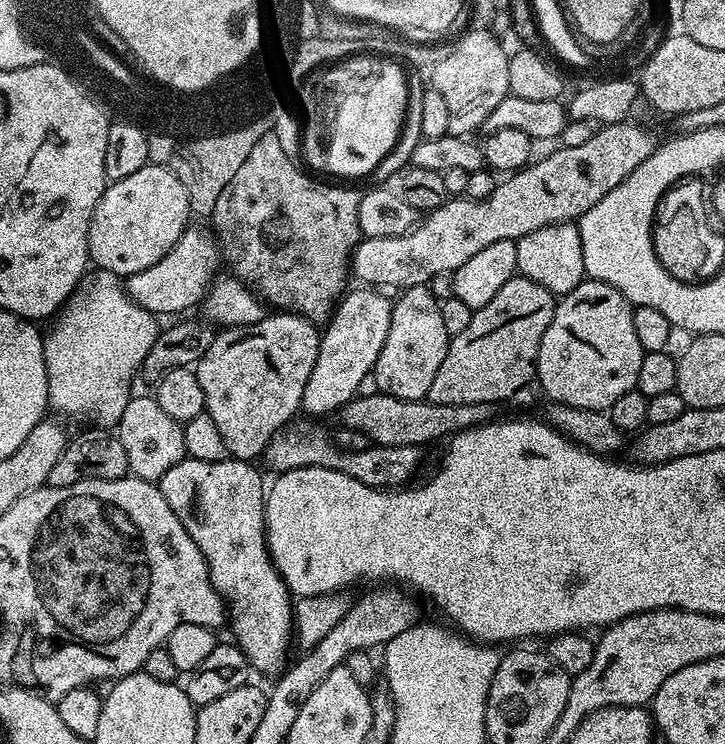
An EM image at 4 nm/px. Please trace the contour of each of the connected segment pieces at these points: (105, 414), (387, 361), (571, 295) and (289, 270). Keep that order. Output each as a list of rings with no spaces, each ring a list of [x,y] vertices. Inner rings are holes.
[[[96,268],[95,271],[84,273],[56,322],[52,333],[44,336],[49,405],[53,409],[57,408],[64,416],[81,416],[82,419],[92,420],[88,422],[102,428],[111,429],[119,425],[122,410],[126,410],[134,392],[132,375],[135,372],[137,375],[143,369],[146,354],[150,354],[150,346],[154,346],[162,331],[161,321],[156,313],[147,312],[145,308],[138,306],[138,302],[128,297],[121,277],[104,268]]]
[[[419,284],[413,288],[405,288],[395,297],[390,318],[390,330],[386,334],[386,342],[382,342],[382,354],[378,354],[378,362],[374,369],[374,381],[381,393],[404,400],[423,401],[430,390],[430,382],[434,382],[434,374],[438,374],[438,366],[442,366],[442,358],[446,358],[446,350],[450,337],[446,334],[446,326],[442,326],[440,300],[431,292],[431,287]]]
[[[585,278],[577,288],[562,297],[550,326],[546,326],[546,334],[542,334],[534,365],[535,379],[540,379],[552,402],[586,410],[607,410],[617,398],[622,398],[622,394],[635,389],[645,350],[638,342],[638,334],[634,334],[632,309],[633,305],[617,288],[591,278]]]
[[[267,136],[267,139],[260,141],[256,152],[253,153],[253,159],[254,162],[250,162],[245,167],[245,172],[241,172],[240,176],[236,176],[234,182],[230,182],[226,186],[226,190],[222,190],[222,195],[218,198],[218,206],[214,206],[210,217],[210,223],[213,224],[211,227],[218,237],[221,253],[226,257],[227,267],[229,264],[232,267],[229,268],[231,275],[235,276],[237,280],[241,280],[249,290],[255,292],[265,305],[281,304],[279,307],[285,312],[294,312],[296,315],[305,316],[307,320],[313,322],[327,321],[334,311],[334,305],[346,291],[344,283],[350,280],[352,252],[362,239],[358,226],[358,206],[360,205],[361,193],[355,192],[352,188],[339,188],[336,184],[319,184],[318,181],[311,180],[306,173],[300,172],[302,168],[299,163],[291,165],[288,164],[287,160],[284,160],[284,153],[280,150],[280,145],[276,143],[272,136]]]

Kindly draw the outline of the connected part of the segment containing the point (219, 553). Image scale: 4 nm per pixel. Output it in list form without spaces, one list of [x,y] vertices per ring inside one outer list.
[[[185,458],[179,460],[158,482],[160,493],[170,502],[170,510],[178,514],[178,522],[186,526],[186,532],[202,550],[208,563],[208,573],[217,594],[224,599],[230,609],[230,624],[235,643],[246,654],[249,665],[260,672],[279,674],[289,663],[288,647],[294,644],[292,610],[294,597],[288,591],[286,582],[274,566],[272,555],[268,552],[268,535],[264,533],[264,501],[266,499],[266,480],[260,477],[255,463],[247,460],[229,458],[218,462],[202,462]]]

